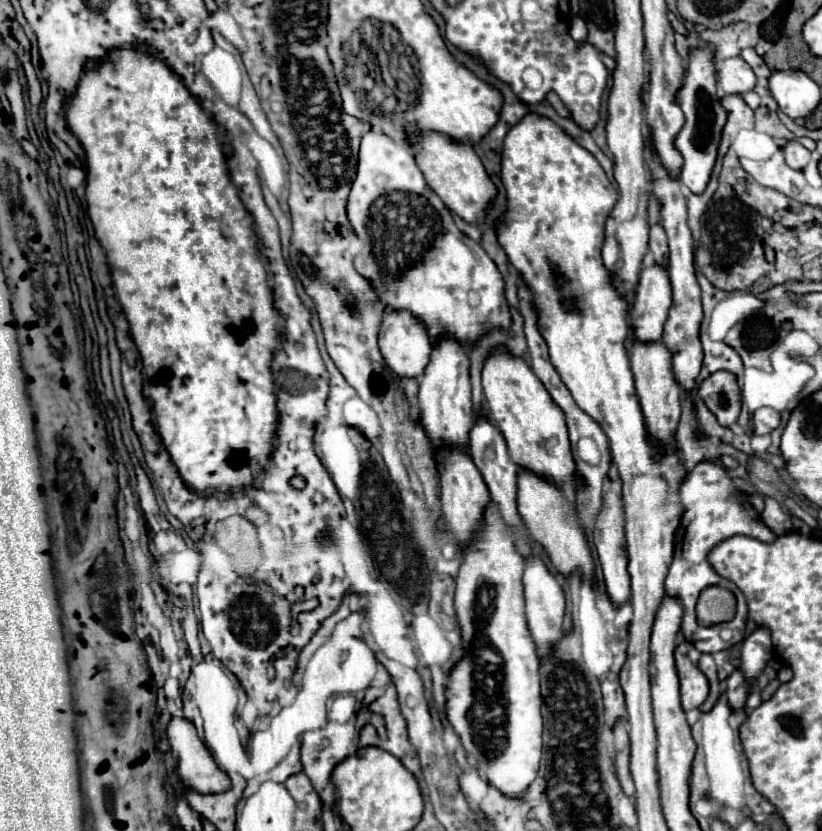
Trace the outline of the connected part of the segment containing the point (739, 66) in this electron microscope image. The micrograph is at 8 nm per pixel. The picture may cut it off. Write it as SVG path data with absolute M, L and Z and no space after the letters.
M727 58L719 64L719 86L725 94L743 94L753 90L755 74L743 58Z

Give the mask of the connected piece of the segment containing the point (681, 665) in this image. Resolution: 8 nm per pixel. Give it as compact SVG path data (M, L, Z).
M679 650L675 652L675 662L677 662L677 672L681 680L681 704L685 710L699 708L707 694L709 694L709 682L705 674Z

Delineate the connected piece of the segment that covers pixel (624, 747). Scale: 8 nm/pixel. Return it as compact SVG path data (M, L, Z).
M619 718L615 724L615 768L621 788L627 796L635 794L633 778L629 774L629 728L627 718Z

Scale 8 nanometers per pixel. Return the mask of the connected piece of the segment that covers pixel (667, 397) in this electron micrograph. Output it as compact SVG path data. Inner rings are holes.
M631 330L629 354L631 354L631 370L635 376L637 396L641 398L641 408L645 410L645 422L649 422L649 430L653 430L653 438L661 438L661 446L665 446L665 442L673 446L673 436L681 416L681 404L679 404L681 388L673 374L671 352L663 342L639 342Z

